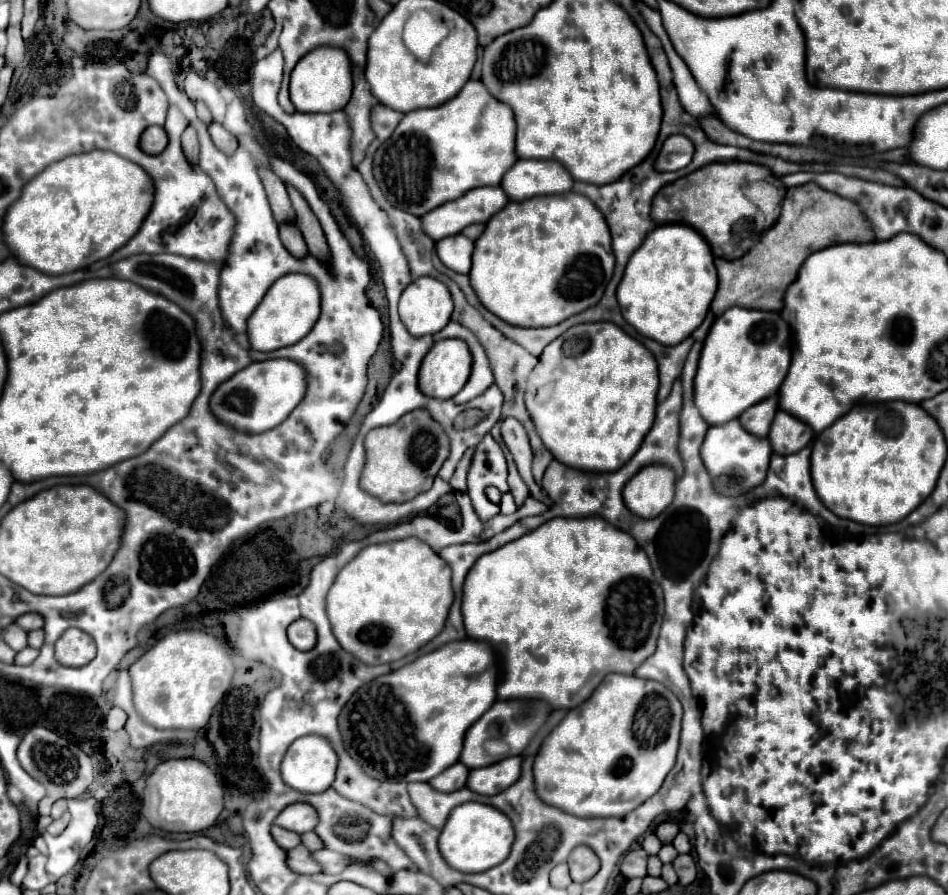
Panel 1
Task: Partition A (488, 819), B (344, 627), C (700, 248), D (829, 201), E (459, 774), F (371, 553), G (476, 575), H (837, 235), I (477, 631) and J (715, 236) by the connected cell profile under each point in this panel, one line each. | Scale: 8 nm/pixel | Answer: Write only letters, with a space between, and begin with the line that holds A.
A
B F
C
D H
E
G I
J

